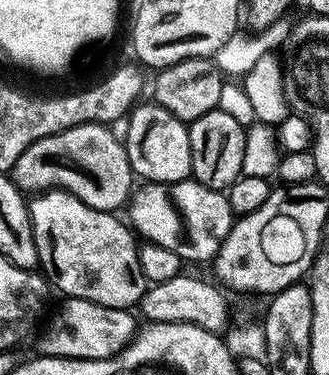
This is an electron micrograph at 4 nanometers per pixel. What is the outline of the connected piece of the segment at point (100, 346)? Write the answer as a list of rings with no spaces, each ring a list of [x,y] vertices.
[[[66,298],[48,321],[43,335],[37,341],[40,356],[55,358],[111,358],[128,345],[137,332],[137,324],[130,310],[102,307],[89,300]]]

